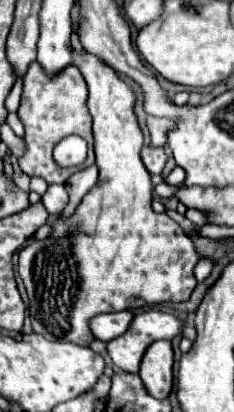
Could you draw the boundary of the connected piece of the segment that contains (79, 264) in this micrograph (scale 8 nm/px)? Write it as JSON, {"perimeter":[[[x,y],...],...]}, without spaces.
{"perimeter":[[[74,54],[74,64],[84,74],[86,84],[90,86],[88,108],[92,114],[95,162],[100,176],[94,188],[82,198],[78,208],[70,218],[54,218],[52,232],[44,240],[30,240],[20,250],[18,274],[26,286],[30,298],[30,320],[34,332],[44,338],[64,336],[68,342],[90,344],[94,340],[88,330],[88,318],[100,312],[118,312],[128,308],[142,308],[146,304],[164,304],[164,302],[186,302],[196,286],[194,266],[200,260],[194,240],[186,234],[178,222],[166,214],[156,214],[150,206],[152,202],[152,180],[146,170],[140,148],[142,132],[134,116],[134,92],[124,80],[118,78],[114,70],[98,62],[92,54],[78,56]]]}

